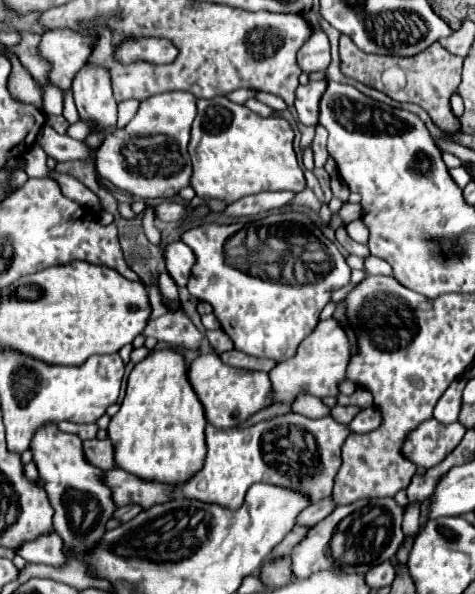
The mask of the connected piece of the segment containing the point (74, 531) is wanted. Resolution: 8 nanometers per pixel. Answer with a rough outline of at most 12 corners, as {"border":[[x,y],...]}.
{"border":[[46,423],[30,451],[68,549],[86,551],[116,505],[82,439]]}

